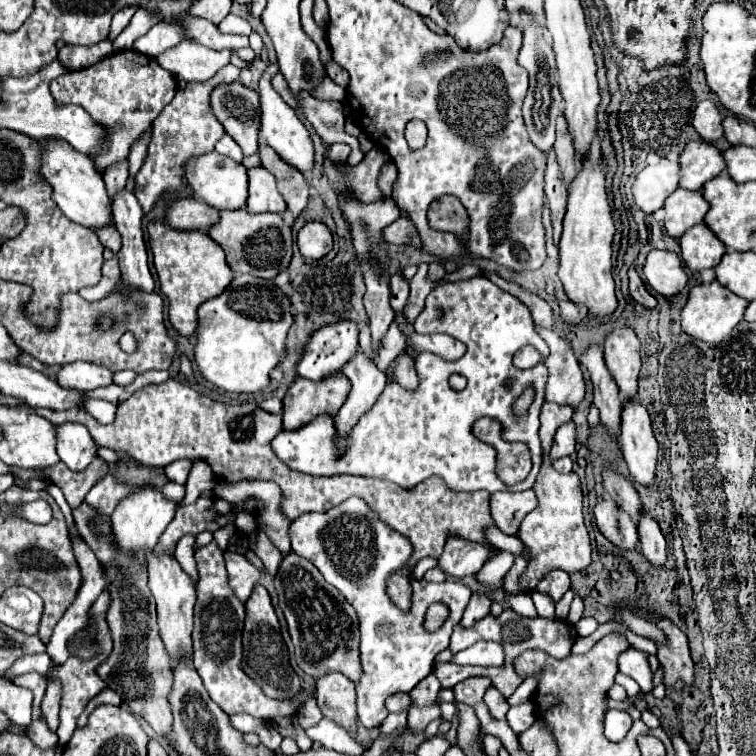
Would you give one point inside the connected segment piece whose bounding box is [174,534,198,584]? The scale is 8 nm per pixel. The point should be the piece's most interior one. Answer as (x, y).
(184, 554)

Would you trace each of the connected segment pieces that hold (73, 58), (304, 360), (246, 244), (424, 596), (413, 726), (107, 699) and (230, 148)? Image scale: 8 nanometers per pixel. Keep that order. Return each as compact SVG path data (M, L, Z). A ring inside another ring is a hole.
M102 40L94 46L64 46L58 54L58 58L62 58L64 62L68 62L70 70L78 70L78 68L86 68L94 62L98 62L100 58L104 58L106 54L112 52L112 44L108 40Z
M352 320L330 322L312 332L298 358L296 372L308 380L322 380L338 370L358 350L358 324Z
M220 210L220 220L210 226L208 236L222 246L226 254L226 262L234 274L254 274L258 278L274 278L280 270L284 270L292 256L290 228L282 222L280 214L248 214L246 210Z
M346 500L340 506L336 506L334 510L322 513L305 513L300 518L292 520L292 524L290 524L290 544L292 544L292 552L296 556L302 556L302 558L310 560L320 570L324 580L328 584L336 586L344 594L344 598L358 612L358 618L360 618L360 658L362 658L362 670L364 670L362 680L356 684L358 720L366 728L378 728L382 724L382 720L388 716L384 700L388 696L396 694L396 692L410 692L420 680L424 680L432 672L434 658L436 658L438 652L448 648L452 630L460 622L472 592L464 584L458 584L458 582L452 582L452 580L446 580L442 584L432 584L432 582L426 582L424 578L422 580L410 580L412 592L414 592L412 608L410 608L410 612L402 614L390 602L390 598L386 598L384 586L386 586L386 576L392 570L402 568L406 564L406 560L410 558L410 542L406 538L402 538L402 534L398 534L398 532L390 530L388 526L384 526L382 522L378 522L376 514L372 514L372 510L362 500ZM432 602L444 602L450 608L450 616L438 632L428 634L422 628L422 620L424 620L426 608Z
M438 700L432 704L432 706L428 706L428 708L412 708L410 710L410 714L408 714L408 730L410 732L414 732L414 734L418 734L418 732L424 732L424 728L432 722L432 720L436 720L436 718L440 718L440 708L438 708Z
M106 688L102 694L98 694L95 696L85 707L84 712L80 714L80 718L78 718L78 726L84 726L86 724L86 720L88 720L88 716L92 713L92 710L96 708L96 706L110 704L114 706L120 706L122 704L122 698L120 695L116 694L116 692L112 692L111 688Z
M228 134L222 136L222 140L216 142L216 152L222 152L222 154L230 156L232 160L242 162L242 150L240 150L240 146L238 146L238 144L228 136Z

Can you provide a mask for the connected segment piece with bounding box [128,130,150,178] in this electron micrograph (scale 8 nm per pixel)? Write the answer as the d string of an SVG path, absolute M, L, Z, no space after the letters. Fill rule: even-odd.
M150 130L132 146L132 152L128 156L128 162L130 162L130 178L136 176L136 172L140 170L144 158L146 158L146 142L150 140Z

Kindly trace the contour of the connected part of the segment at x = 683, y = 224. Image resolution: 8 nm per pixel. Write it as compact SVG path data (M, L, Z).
M674 190L664 204L666 218L664 228L666 232L678 242L678 238L692 226L700 224L708 212L708 202L702 198L700 192L690 190Z

